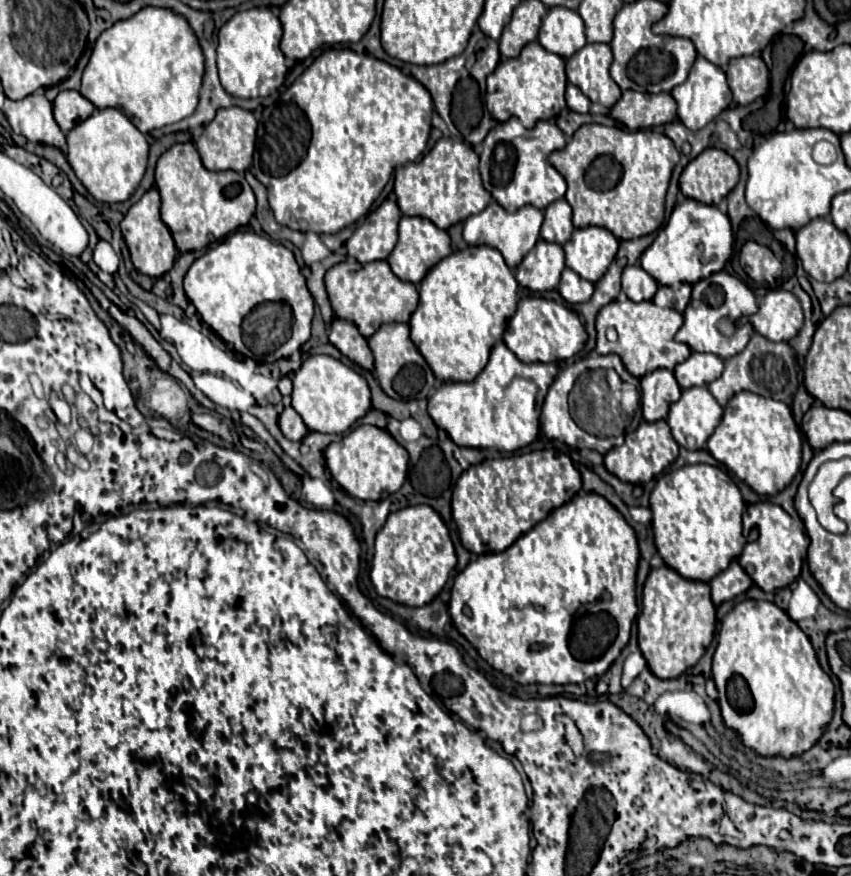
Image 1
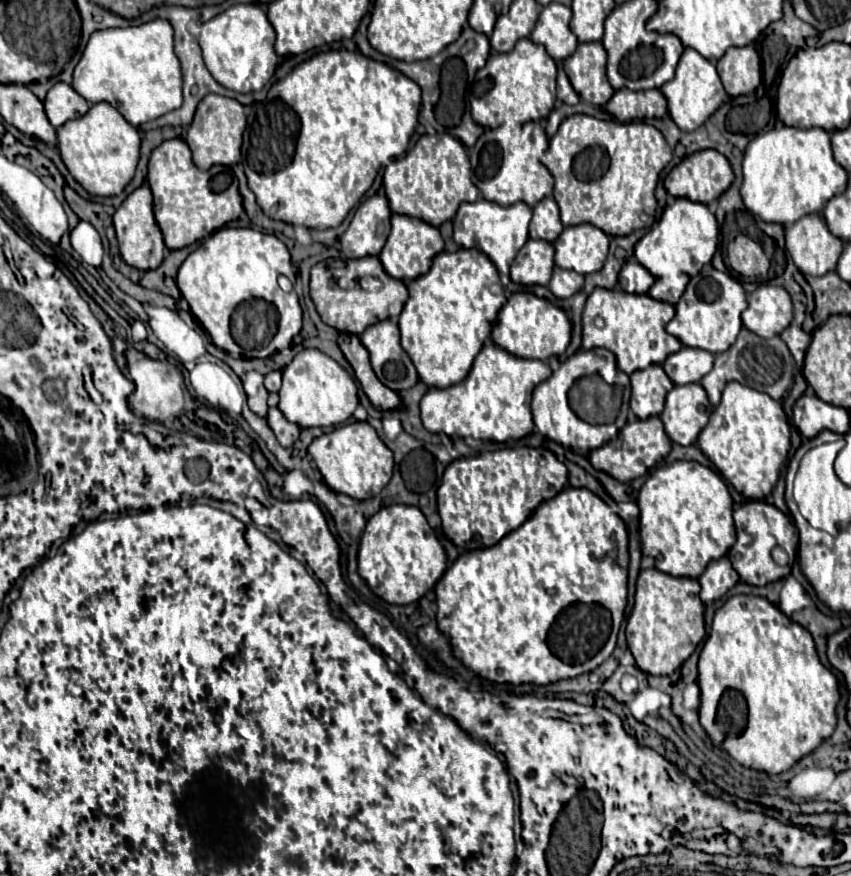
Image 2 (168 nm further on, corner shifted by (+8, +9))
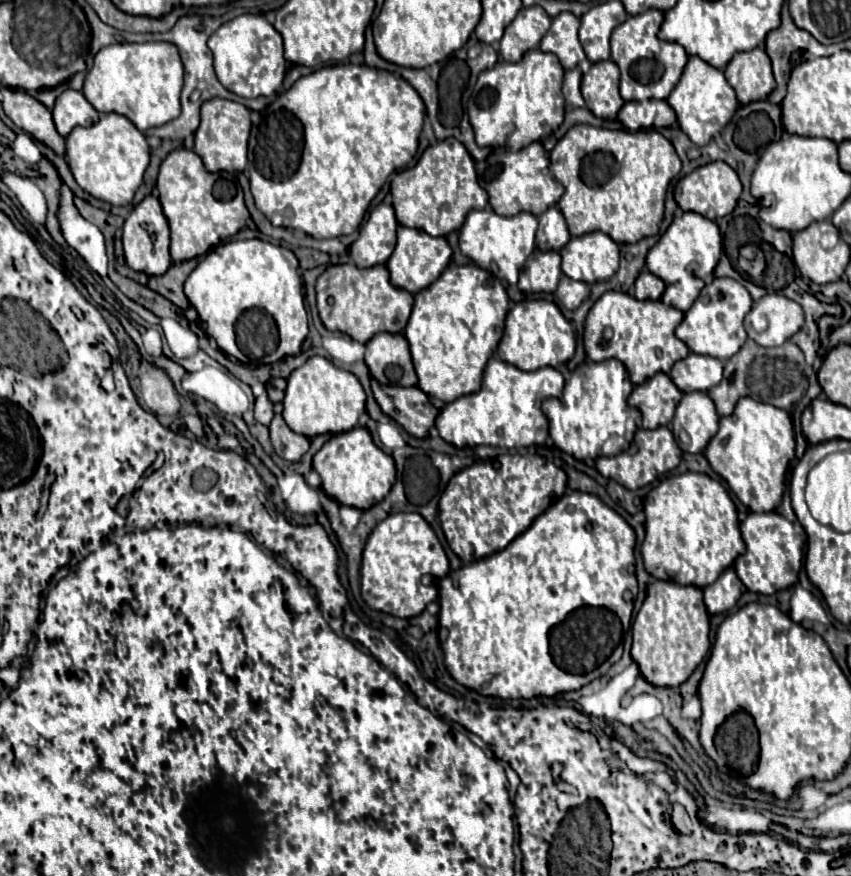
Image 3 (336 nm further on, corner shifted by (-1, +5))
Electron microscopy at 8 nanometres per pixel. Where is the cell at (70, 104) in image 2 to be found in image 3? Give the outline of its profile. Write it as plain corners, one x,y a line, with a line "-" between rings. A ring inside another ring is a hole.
64,90
56,98
56,106
52,110
54,124
60,136
68,136
74,126
92,126
98,122
98,112
78,90

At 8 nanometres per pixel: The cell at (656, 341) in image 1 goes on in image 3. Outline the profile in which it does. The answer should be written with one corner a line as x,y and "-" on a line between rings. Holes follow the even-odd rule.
604,292
590,308
584,330
586,356
594,362
616,358
620,360
634,384
642,384
656,372
670,372
674,362
690,354
688,346
676,338
674,328
682,322
684,314
670,308
660,300
636,300
624,292
-
610,332
610,336
608,336

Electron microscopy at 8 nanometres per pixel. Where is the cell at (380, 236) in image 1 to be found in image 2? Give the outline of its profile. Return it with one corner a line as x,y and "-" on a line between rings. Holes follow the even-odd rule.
375,194
359,204
349,228
341,236
341,252
347,258
379,256
389,236
391,210
383,194

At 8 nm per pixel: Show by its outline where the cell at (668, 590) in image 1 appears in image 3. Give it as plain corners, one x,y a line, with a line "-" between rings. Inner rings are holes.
654,580
648,586
646,600
640,608
640,612
634,618
632,624
632,658
640,666
642,676
654,684
654,686
680,686
694,668
704,660
710,642
710,614
706,612
706,606
702,604
702,590
696,586
682,586
676,582
666,580

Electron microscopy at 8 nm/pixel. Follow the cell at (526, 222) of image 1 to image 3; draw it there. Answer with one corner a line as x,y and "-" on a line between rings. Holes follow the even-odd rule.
492,208
472,210
466,216
466,222
460,230
460,250
476,266
492,272
496,278
506,280
508,284
518,282
520,268
534,250
534,234
538,220
530,212
520,212
516,216
498,216

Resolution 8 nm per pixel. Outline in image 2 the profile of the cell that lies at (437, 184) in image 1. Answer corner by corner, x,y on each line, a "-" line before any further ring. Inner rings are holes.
449,134
421,136
407,154
395,158
385,168
383,186
391,212
419,218
435,228
453,220
461,202
475,202
479,196
477,186
471,182
471,166
465,146

